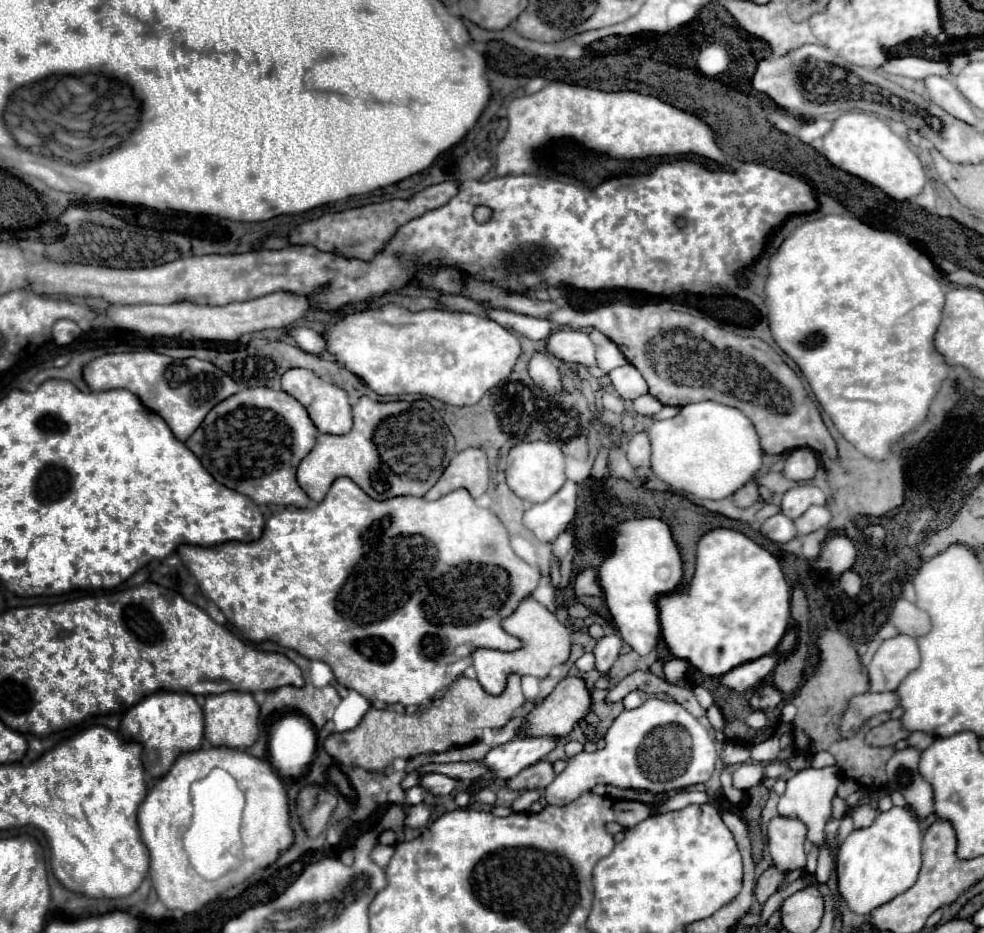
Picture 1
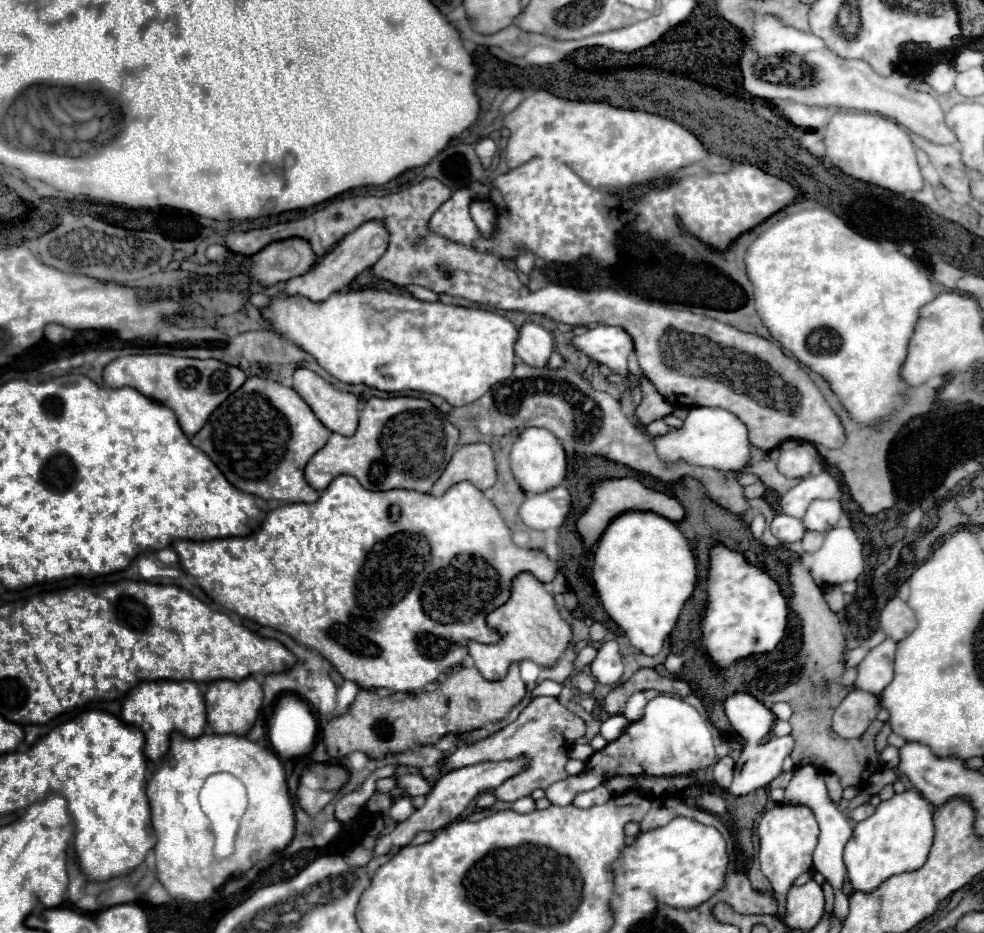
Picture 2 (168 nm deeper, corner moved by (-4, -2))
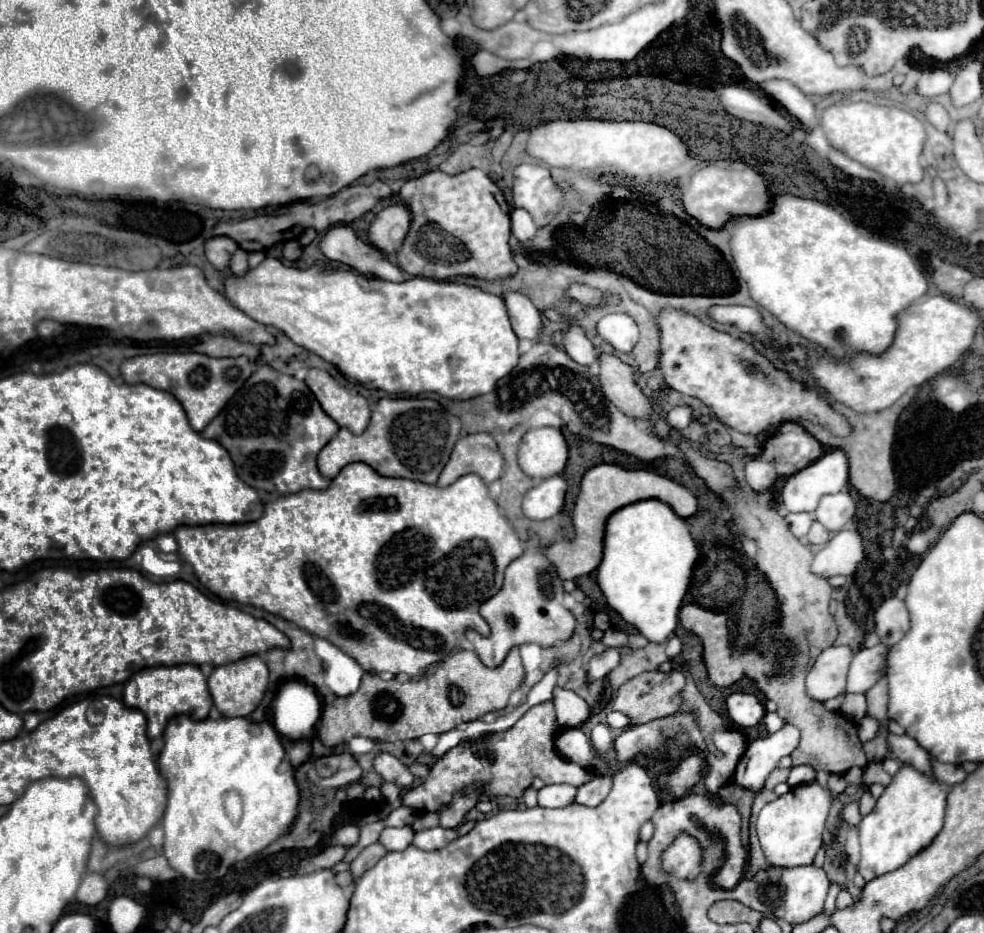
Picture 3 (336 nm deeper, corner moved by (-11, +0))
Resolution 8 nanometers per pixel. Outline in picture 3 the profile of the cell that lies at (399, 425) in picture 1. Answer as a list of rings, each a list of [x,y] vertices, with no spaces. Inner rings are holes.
[[[382,398],[372,412],[370,424],[366,432],[360,436],[352,434],[346,428],[322,448],[318,454],[318,470],[324,478],[332,480],[344,466],[352,462],[364,462],[380,476],[388,478],[408,478],[424,484],[436,484],[442,468],[446,466],[452,448],[458,440],[456,422],[448,416],[448,412],[436,402],[428,398]],[[434,414],[434,420],[432,420]]]

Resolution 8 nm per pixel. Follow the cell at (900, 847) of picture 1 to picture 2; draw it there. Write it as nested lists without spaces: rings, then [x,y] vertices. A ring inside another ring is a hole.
[[[905,790],[883,800],[873,816],[857,822],[853,836],[845,846],[845,866],[853,888],[871,892],[889,876],[921,868],[929,856],[933,832],[931,806],[917,790]]]

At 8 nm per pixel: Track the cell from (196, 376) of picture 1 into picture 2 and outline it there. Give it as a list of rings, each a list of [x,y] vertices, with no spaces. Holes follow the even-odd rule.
[[[141,354],[141,356],[123,356],[113,360],[103,374],[103,380],[111,388],[131,386],[143,396],[167,404],[179,418],[181,430],[191,438],[195,436],[211,412],[231,396],[243,382],[245,372],[237,366],[229,366],[221,360],[193,360],[193,358],[177,358],[169,354]]]

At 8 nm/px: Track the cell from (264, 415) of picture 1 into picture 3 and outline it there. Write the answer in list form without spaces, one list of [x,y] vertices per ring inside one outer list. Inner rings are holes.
[[[260,366],[234,394],[234,398],[224,406],[224,410],[206,426],[202,436],[214,438],[230,452],[242,482],[246,482],[256,490],[266,490],[266,492],[276,490],[278,494],[288,496],[308,488],[312,490],[328,488],[330,480],[320,476],[316,468],[316,456],[334,438],[336,432],[338,432],[338,424],[328,414],[324,414],[318,400],[314,398],[314,394],[304,382],[286,376],[270,366]]]

